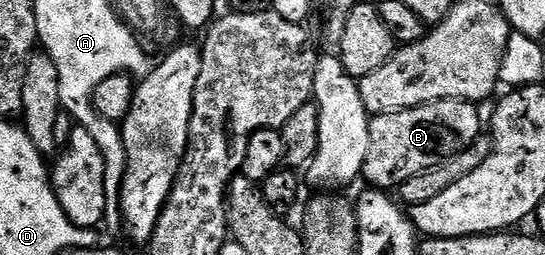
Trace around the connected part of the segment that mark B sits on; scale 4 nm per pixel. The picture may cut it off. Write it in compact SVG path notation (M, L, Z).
M440 99L437 103L424 103L420 107L411 107L405 111L375 116L369 125L370 145L362 174L363 182L368 182L368 185L376 189L399 189L406 181L410 181L410 177L430 171L450 156L465 151L482 135L480 115L476 110L477 104L465 103L462 99Z

